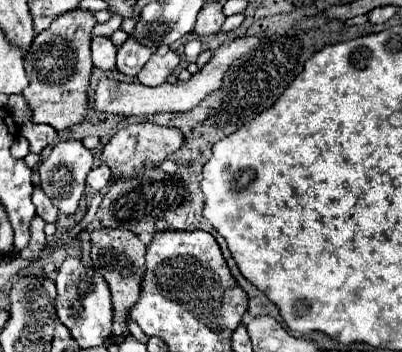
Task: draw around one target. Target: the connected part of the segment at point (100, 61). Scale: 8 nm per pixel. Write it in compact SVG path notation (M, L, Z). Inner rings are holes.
M93 37L91 41L91 53L93 53L93 65L109 71L115 69L115 53L117 47L111 43L109 37Z

